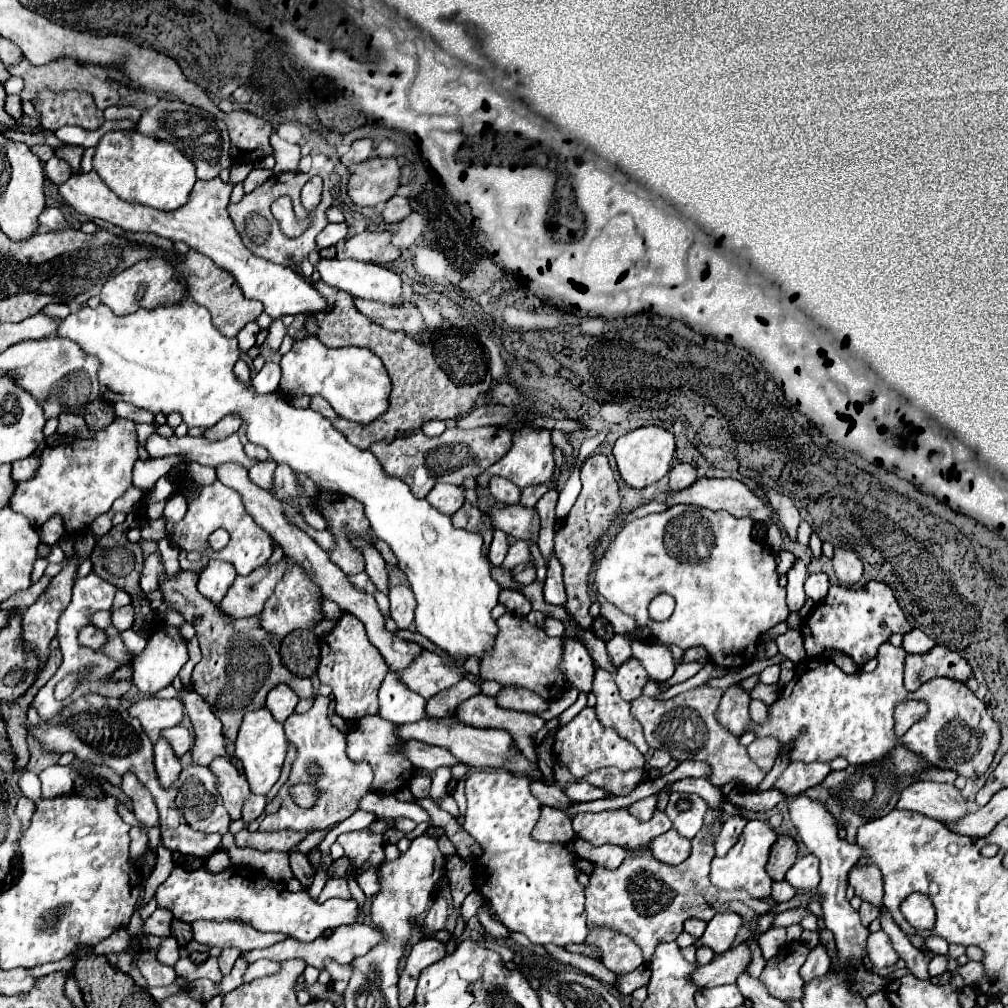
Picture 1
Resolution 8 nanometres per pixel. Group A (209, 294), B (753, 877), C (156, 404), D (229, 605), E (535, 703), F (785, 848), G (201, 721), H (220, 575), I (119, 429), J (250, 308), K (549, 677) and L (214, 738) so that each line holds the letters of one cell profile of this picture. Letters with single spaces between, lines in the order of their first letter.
A J
B
C
D
E
F
G L
H
I
K

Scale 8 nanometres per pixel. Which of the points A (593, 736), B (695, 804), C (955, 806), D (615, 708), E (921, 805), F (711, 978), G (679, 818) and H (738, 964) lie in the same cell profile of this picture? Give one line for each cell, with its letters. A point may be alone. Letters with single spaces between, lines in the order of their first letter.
A
B G
C E
D
F H

